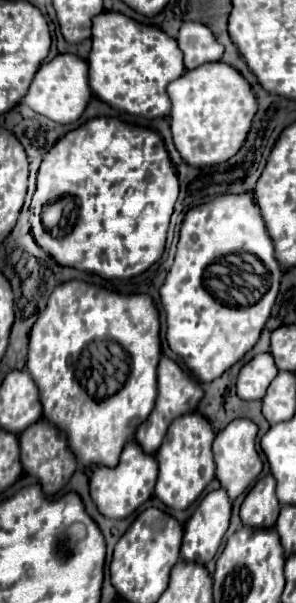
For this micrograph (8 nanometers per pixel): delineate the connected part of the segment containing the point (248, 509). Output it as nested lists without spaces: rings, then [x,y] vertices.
[[[272,475],[262,477],[246,495],[240,507],[240,519],[248,527],[270,529],[276,525],[280,513],[280,501],[276,499],[276,479]]]

